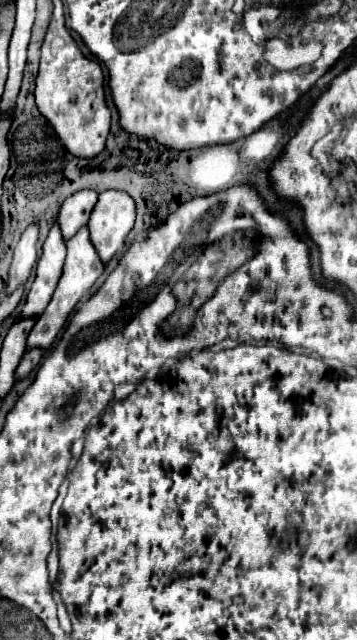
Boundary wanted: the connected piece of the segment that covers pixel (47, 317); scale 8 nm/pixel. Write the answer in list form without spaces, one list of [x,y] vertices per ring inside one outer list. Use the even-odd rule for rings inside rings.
[[[82,226],[68,242],[68,256],[66,256],[66,264],[64,264],[64,272],[60,276],[60,282],[54,290],[54,296],[52,300],[48,302],[46,310],[36,318],[36,324],[32,328],[32,332],[28,334],[28,348],[30,346],[40,346],[40,348],[50,348],[52,342],[56,340],[58,332],[64,328],[66,324],[66,318],[72,314],[72,310],[76,308],[76,304],[86,298],[90,294],[90,288],[94,286],[94,282],[100,278],[100,274],[104,272],[104,264],[90,240],[90,234],[88,234],[88,226]]]

